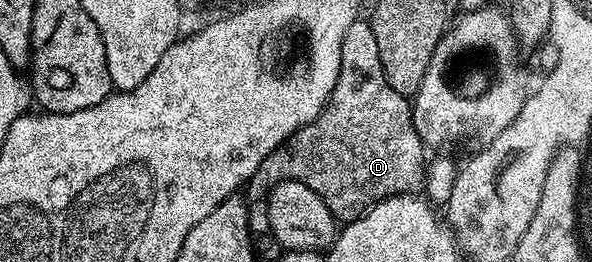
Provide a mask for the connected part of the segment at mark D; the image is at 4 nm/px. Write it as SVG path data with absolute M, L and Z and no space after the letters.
M355 19L341 40L341 72L325 108L309 124L287 137L272 154L265 156L265 160L261 160L261 168L257 168L252 176L255 186L245 186L246 201L253 198L266 199L270 191L283 181L297 181L312 189L328 206L332 216L346 224L354 218L360 218L366 210L387 198L411 196L422 191L425 147L417 136L411 107L412 103L393 92L393 88L389 88L389 80L385 80L385 68L381 68L381 52L377 52L377 38L370 21Z

